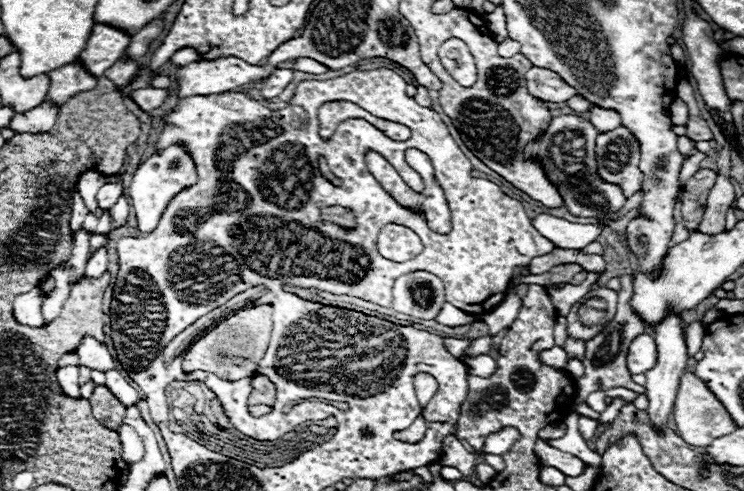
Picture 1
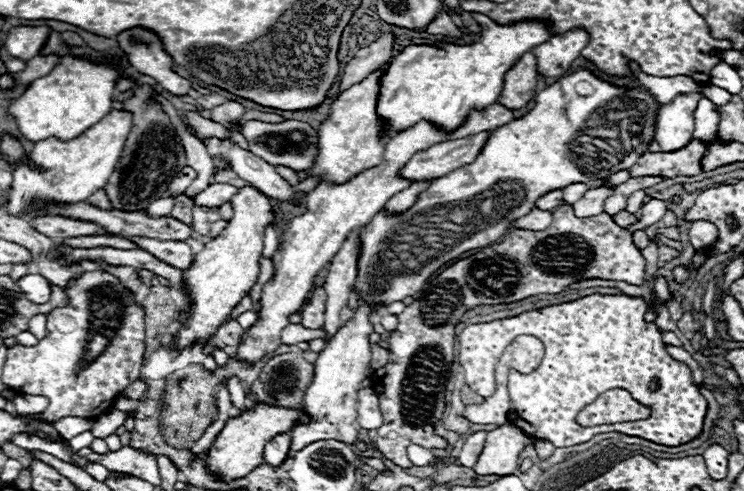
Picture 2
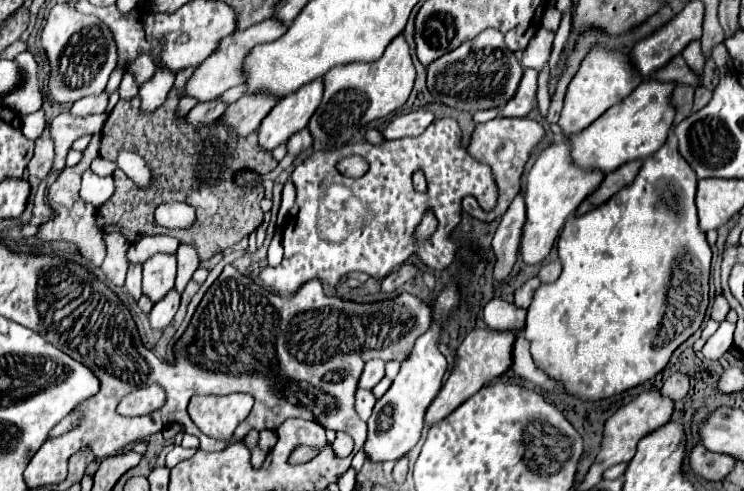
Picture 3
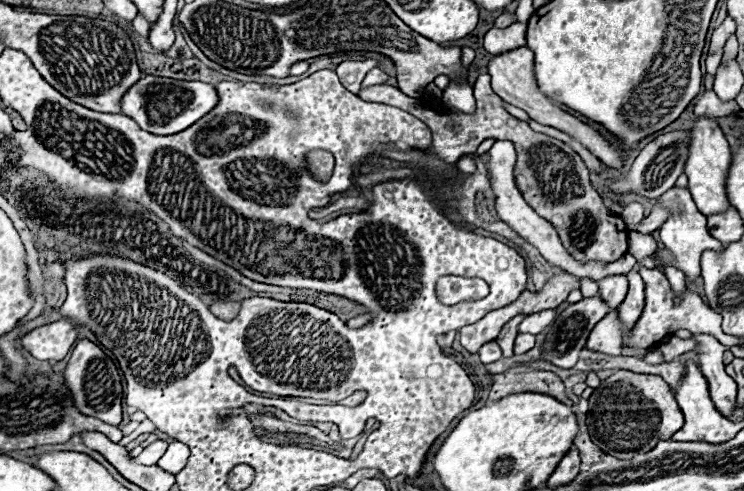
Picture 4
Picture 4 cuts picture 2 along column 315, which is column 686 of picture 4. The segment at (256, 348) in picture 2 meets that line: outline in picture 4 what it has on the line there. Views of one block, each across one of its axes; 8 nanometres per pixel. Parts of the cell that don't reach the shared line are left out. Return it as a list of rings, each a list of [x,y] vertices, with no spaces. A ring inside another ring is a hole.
[[[670,188],[670,192],[664,192],[658,198],[658,202],[662,202],[666,208],[670,208],[670,218],[660,226],[660,240],[664,242],[664,246],[674,256],[674,268],[682,270],[686,274],[686,278],[690,282],[694,282],[696,278],[700,278],[700,256],[702,256],[702,252],[704,250],[722,252],[722,244],[708,234],[706,216],[698,212],[698,208],[696,208],[696,204],[694,204],[694,200],[686,188]]]

